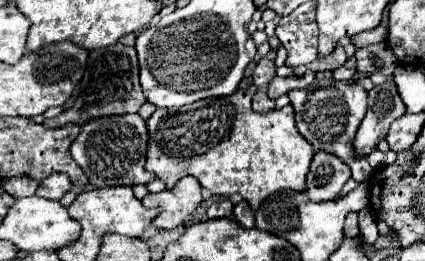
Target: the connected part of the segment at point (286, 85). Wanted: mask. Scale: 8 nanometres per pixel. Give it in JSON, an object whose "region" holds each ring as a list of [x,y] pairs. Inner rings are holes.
{"region":[[[302,75],[302,77],[274,77],[268,85],[268,97],[278,99],[284,93],[290,93],[294,89],[306,89],[314,81],[314,75]]]}

